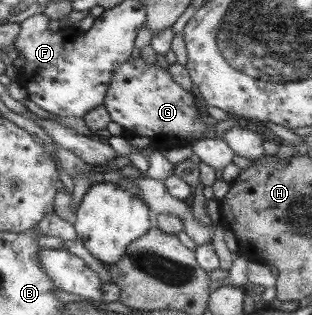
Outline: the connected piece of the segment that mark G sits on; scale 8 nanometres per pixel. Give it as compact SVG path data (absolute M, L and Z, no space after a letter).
M141 58L128 59L113 70L102 106L110 121L119 125L126 137L146 137L159 153L191 147L198 140L195 134L205 134L194 97L171 81L167 69L159 68L156 63L144 64Z

